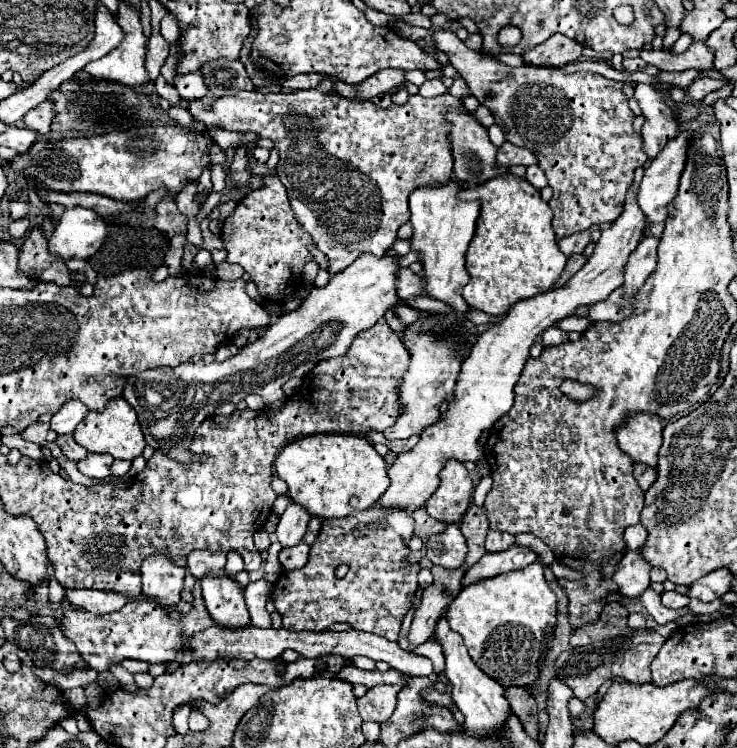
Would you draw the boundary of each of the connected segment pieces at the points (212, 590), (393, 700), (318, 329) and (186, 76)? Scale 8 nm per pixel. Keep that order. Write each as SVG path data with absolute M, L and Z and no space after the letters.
M223 571L219 575L207 573L205 579L201 579L201 585L205 607L217 625L241 627L251 623L243 601L243 589L231 575Z
M377 685L371 687L359 701L359 713L363 717L363 721L377 721L377 723L385 723L389 721L389 717L395 711L397 705L397 685Z
M387 251L383 257L365 253L357 257L345 271L333 275L325 287L315 287L297 311L281 315L269 325L265 337L247 343L235 357L223 363L183 363L175 369L161 367L137 373L125 387L123 397L139 415L141 429L151 447L169 453L181 463L196 462L200 456L191 454L189 441L205 417L211 417L221 403L239 403L247 393L263 397L265 407L281 409L285 393L281 385L293 375L307 375L319 361L345 355L355 335L375 325L385 311L399 301L397 273L399 255Z
M195 71L195 73L177 73L173 77L173 81L175 81L175 87L177 87L179 95L183 99L187 99L187 101L197 99L197 97L205 97L207 91L209 91L201 71Z

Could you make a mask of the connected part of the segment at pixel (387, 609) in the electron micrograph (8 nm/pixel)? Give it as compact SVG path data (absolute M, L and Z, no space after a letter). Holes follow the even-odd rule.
M373 505L373 509L367 509L365 513L353 513L343 519L327 519L323 521L323 529L317 535L315 543L309 551L309 561L301 569L285 571L273 585L273 603L279 615L283 617L283 627L289 631L325 631L329 625L341 621L349 623L357 631L369 631L375 635L381 635L389 641L399 639L401 619L411 609L411 601L417 591L417 573L419 565L407 565L409 539L413 537L413 519L409 513L387 513L389 523L381 521L381 509ZM339 565L347 565L349 573L343 579L335 577L335 569Z

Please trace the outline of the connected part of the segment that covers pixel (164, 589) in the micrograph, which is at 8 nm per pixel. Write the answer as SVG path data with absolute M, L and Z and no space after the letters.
M153 553L141 565L141 591L149 597L155 597L159 605L165 605L165 609L171 609L181 599L185 573L185 565L177 565L165 553Z

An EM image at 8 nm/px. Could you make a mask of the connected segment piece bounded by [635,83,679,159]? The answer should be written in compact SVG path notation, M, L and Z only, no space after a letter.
M637 83L635 85L635 97L639 101L643 115L645 115L645 123L641 129L643 151L649 159L655 159L663 151L663 147L673 137L677 137L679 125L677 125L673 109L669 109L663 103L659 91L653 85Z

